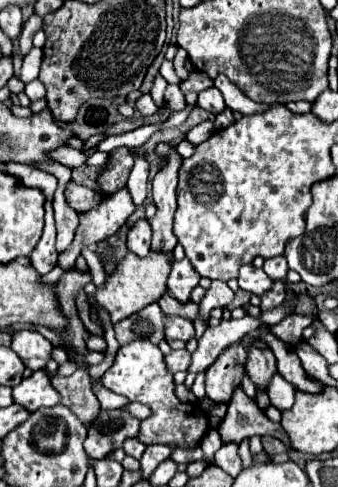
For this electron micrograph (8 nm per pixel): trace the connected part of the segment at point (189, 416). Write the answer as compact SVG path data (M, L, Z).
M137 339L129 345L119 347L113 365L101 377L103 385L111 391L127 397L129 401L143 403L151 409L151 415L141 421L137 439L143 445L169 445L173 449L197 449L203 435L207 433L207 415L197 403L181 401L175 395L175 379L167 369L165 357L157 345L147 343L145 339Z

